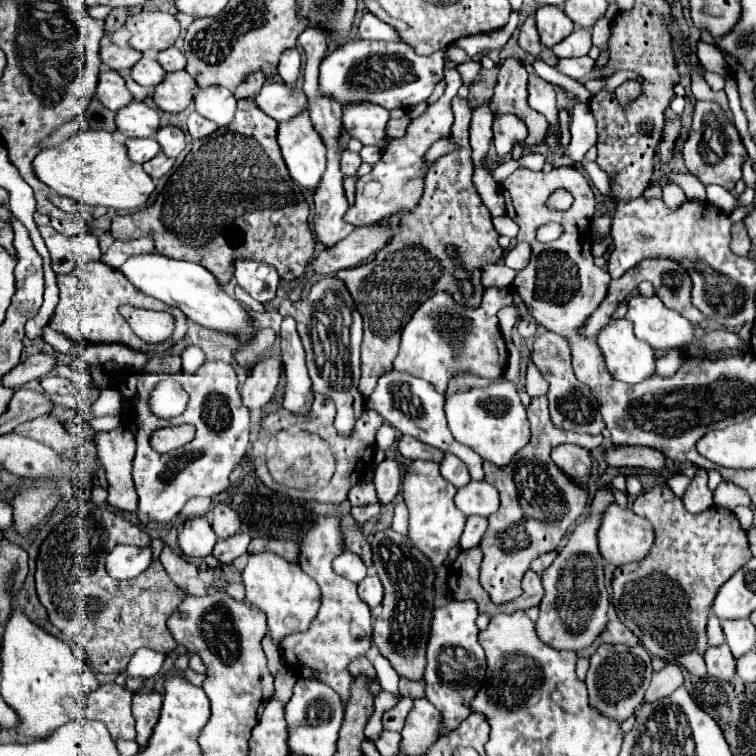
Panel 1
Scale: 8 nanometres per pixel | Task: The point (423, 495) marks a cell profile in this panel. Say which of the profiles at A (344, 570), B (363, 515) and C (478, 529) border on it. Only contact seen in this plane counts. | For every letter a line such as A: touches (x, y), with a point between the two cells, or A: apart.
A: apart
B: apart
C: touches (462, 531)

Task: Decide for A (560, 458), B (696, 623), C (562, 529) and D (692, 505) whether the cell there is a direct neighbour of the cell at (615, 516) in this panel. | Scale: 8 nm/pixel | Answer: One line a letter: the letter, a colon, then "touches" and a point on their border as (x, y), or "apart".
A: apart
B: touches (652, 541)
C: apart
D: apart

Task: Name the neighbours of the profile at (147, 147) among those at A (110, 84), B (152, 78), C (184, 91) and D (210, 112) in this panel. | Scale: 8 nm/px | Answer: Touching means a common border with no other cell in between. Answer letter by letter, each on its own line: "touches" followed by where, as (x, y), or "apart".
A: apart
B: apart
C: apart
D: apart

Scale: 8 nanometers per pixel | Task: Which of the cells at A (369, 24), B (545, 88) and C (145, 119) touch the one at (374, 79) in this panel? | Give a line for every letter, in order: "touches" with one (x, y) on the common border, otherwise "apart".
A: touches (378, 39)
B: apart
C: apart

